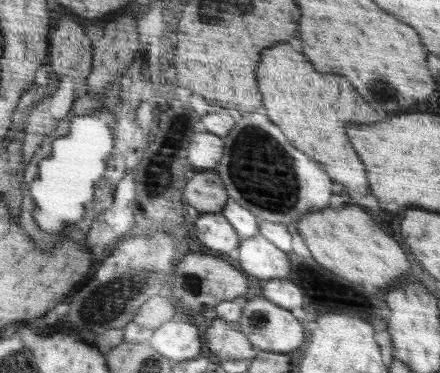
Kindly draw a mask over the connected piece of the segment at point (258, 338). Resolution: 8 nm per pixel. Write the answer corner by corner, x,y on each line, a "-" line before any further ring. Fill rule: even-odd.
254,297
247,301
236,324
252,345
261,351
286,353
300,347
304,329
290,311
265,297

